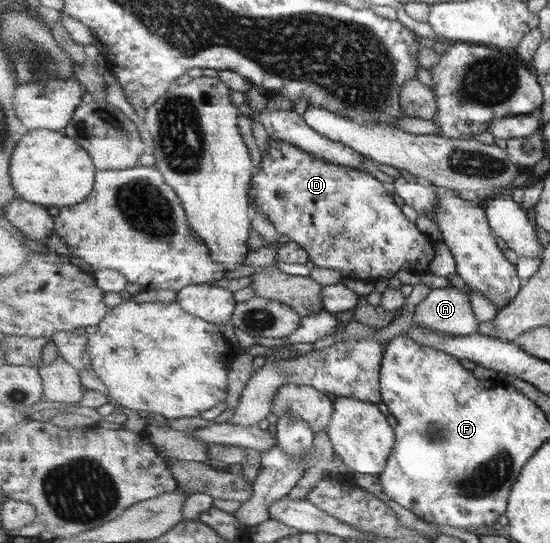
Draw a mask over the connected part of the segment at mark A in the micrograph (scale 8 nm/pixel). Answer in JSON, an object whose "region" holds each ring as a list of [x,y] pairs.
{"region":[[[453,285],[433,288],[426,298],[415,306],[413,321],[423,327],[452,336],[478,333],[481,323],[472,308],[470,295]]]}

